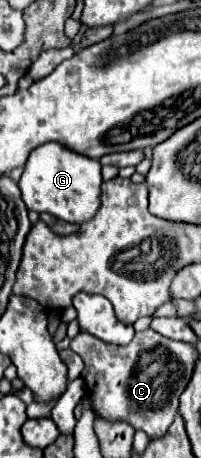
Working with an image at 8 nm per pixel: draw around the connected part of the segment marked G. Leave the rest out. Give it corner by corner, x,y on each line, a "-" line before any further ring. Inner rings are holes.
44,143
30,153
24,173
20,177
20,191
26,207
36,213
52,213
54,217
68,223
84,223
92,219
100,207
100,163
88,159
60,143

